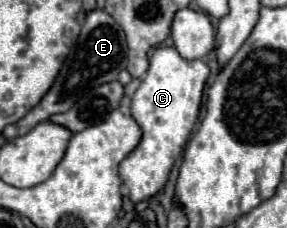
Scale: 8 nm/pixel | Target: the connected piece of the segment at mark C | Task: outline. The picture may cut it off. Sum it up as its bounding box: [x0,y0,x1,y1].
[120,47,210,203]

